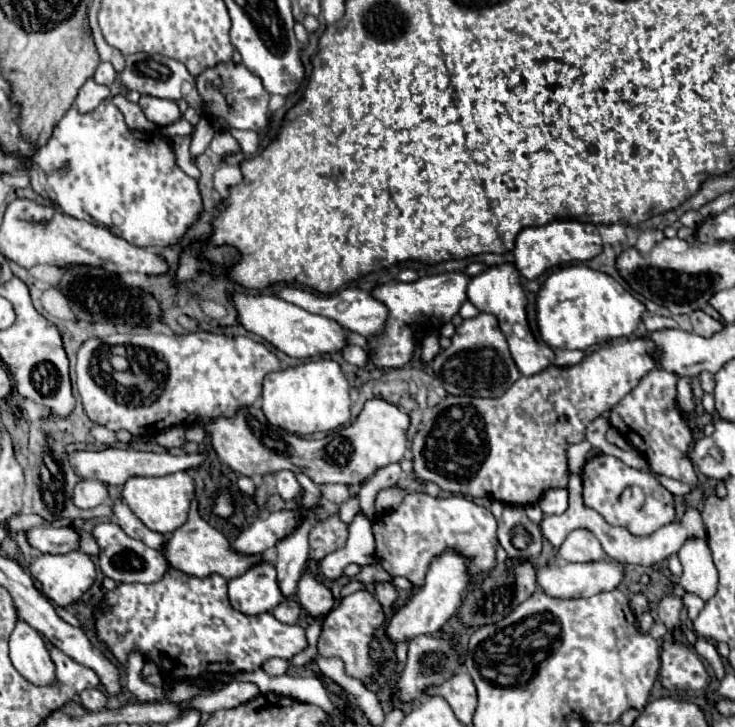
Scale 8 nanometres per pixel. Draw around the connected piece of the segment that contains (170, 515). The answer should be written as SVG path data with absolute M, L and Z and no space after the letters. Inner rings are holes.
M179 471L165 477L131 477L123 487L123 501L153 531L169 535L187 521L189 505L195 497L195 481L189 473Z

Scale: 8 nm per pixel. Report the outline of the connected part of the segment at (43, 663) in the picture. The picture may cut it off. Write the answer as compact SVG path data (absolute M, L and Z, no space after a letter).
M23 619L17 621L9 637L9 657L15 669L31 683L35 685L55 683L55 665L51 663L45 641L41 633Z

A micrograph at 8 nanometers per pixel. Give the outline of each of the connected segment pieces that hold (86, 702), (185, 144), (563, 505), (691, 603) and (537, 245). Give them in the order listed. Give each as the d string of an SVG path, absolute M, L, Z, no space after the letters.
M87 689L79 693L79 703L87 711L103 711L105 709L105 693L101 689Z
M187 135L187 137L177 137L177 139L175 139L175 155L177 155L179 167L181 167L187 175L191 175L193 179L197 179L197 177L199 177L199 169L197 169L197 165L195 165L193 159L191 159L189 145L191 145L191 135Z
M551 489L547 491L541 501L539 507L545 515L561 515L567 509L567 489Z
M685 593L683 595L683 601L685 601L685 607L687 607L687 613L689 613L689 619L693 621L697 615L699 615L699 611L703 609L703 599L699 599L695 593Z
M553 221L543 227L527 227L517 235L515 243L515 267L525 279L537 279L549 267L571 263L571 261L589 261L603 251L601 235L595 225L579 221Z

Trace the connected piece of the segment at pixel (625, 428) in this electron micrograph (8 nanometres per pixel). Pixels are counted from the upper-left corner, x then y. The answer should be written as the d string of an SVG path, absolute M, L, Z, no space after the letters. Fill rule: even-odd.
M663 367L649 371L639 381L639 385L611 409L609 425L615 427L649 461L655 473L667 475L683 483L697 483L697 473L689 459L693 431L677 405L677 381L679 375L669 373Z

